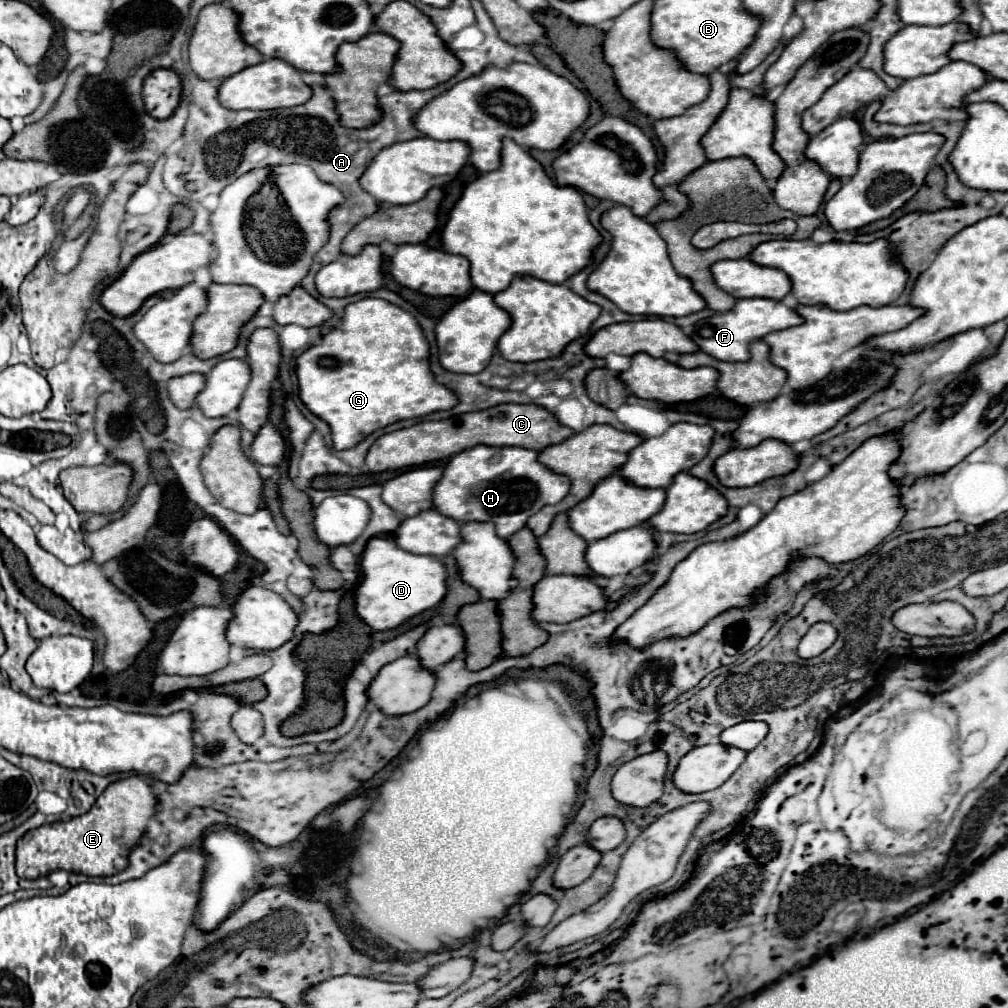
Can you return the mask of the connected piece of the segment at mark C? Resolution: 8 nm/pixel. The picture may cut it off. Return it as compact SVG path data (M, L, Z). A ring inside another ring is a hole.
M499 404L481 412L469 412L469 414L461 414L461 418L449 418L449 420L439 420L439 422L421 422L397 432L389 432L383 434L369 450L365 464L371 472L385 472L385 470L397 470L397 468L407 468L407 466L421 466L421 464L429 464L429 462L437 462L437 460L447 460L451 456L455 456L455 452L463 452L463 448L473 448L479 444L485 446L523 446L523 448L531 448L531 450L545 450L547 446L559 444L563 440L567 440L569 436L573 436L575 432L563 424L559 424L559 420L555 420L555 416L545 410L543 406L537 404Z

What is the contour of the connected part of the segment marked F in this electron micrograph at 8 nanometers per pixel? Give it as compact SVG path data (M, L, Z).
M743 298L735 304L731 312L725 314L715 314L707 320L697 322L695 326L685 328L685 332L699 344L699 348L707 354L711 354L717 360L727 360L727 362L743 362L751 358L749 346L755 340L761 340L763 336L785 330L791 326L803 324L803 318L789 306L785 306L779 300L769 300L769 298Z

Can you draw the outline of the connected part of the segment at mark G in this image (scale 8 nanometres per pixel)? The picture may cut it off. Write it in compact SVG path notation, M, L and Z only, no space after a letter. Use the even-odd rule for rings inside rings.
M363 298L363 300L357 300L353 304L349 304L345 308L345 316L343 316L343 322L339 328L331 330L327 336L323 336L323 340L315 346L311 346L309 350L305 350L299 358L297 358L297 376L299 376L299 396L301 400L307 404L307 408L317 414L319 418L323 418L329 426L331 426L331 436L333 436L333 446L335 450L343 450L343 448L353 448L355 444L359 444L359 440L363 440L363 436L369 436L371 432L379 430L379 428L385 428L389 424L395 424L399 420L409 420L409 418L423 418L427 414L433 414L433 412L439 412L439 410L451 410L459 398L453 390L449 390L447 386L435 382L433 378L433 372L429 368L429 344L425 340L425 334L419 326L419 322L415 320L413 314L409 314L407 310L387 302L387 300L377 300L377 298Z

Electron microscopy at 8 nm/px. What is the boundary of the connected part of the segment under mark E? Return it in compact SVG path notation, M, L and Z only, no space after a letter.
M129 776L105 788L93 808L77 818L45 824L27 832L17 842L17 874L33 866L47 876L53 870L67 870L85 876L113 876L129 864L131 848L135 848L145 834L149 818L155 814L157 798L147 780Z

